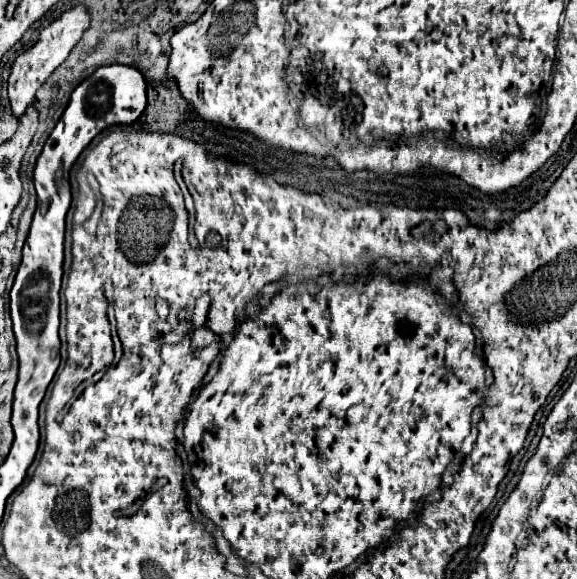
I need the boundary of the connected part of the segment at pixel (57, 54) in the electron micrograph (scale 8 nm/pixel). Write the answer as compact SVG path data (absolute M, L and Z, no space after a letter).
M75 4L69 10L65 10L59 18L55 18L45 30L41 30L39 40L21 56L15 58L15 62L11 64L11 74L9 74L9 102L11 102L11 112L19 118L27 106L33 104L35 92L37 88L53 74L53 70L65 62L65 58L69 56L69 52L73 50L73 46L81 40L83 32L91 26L91 14L87 10L85 4Z

